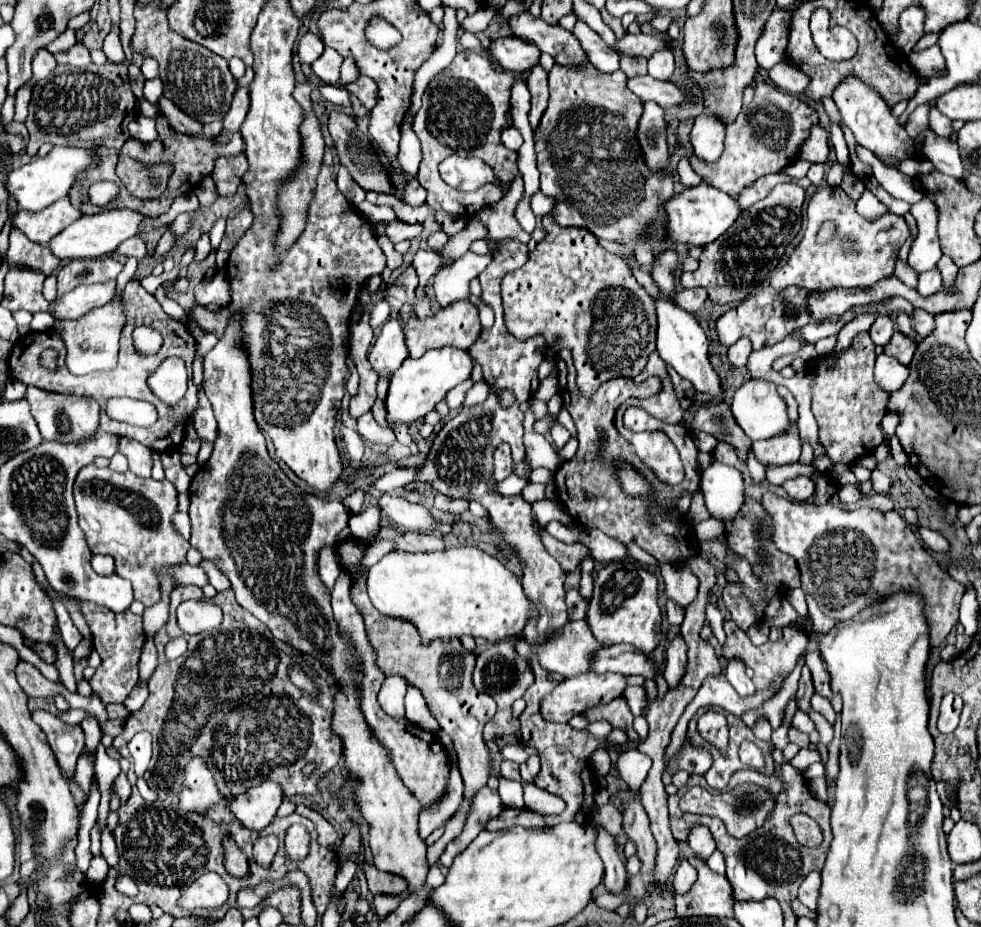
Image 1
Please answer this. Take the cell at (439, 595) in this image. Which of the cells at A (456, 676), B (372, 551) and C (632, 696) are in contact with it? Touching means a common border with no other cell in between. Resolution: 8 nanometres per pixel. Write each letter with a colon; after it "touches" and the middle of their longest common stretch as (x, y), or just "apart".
A: touches (401, 618)
B: touches (380, 559)
C: apart

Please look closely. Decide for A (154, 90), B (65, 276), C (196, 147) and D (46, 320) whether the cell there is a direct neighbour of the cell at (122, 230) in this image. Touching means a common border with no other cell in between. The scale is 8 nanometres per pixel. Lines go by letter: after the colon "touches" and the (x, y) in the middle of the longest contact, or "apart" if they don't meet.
A: apart
B: touches (88, 258)
C: touches (129, 208)
D: apart

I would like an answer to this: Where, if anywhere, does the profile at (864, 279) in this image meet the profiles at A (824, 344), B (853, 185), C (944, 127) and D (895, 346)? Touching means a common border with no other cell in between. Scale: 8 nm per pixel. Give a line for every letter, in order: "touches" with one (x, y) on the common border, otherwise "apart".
A: apart
B: touches (846, 193)
C: apart
D: apart

